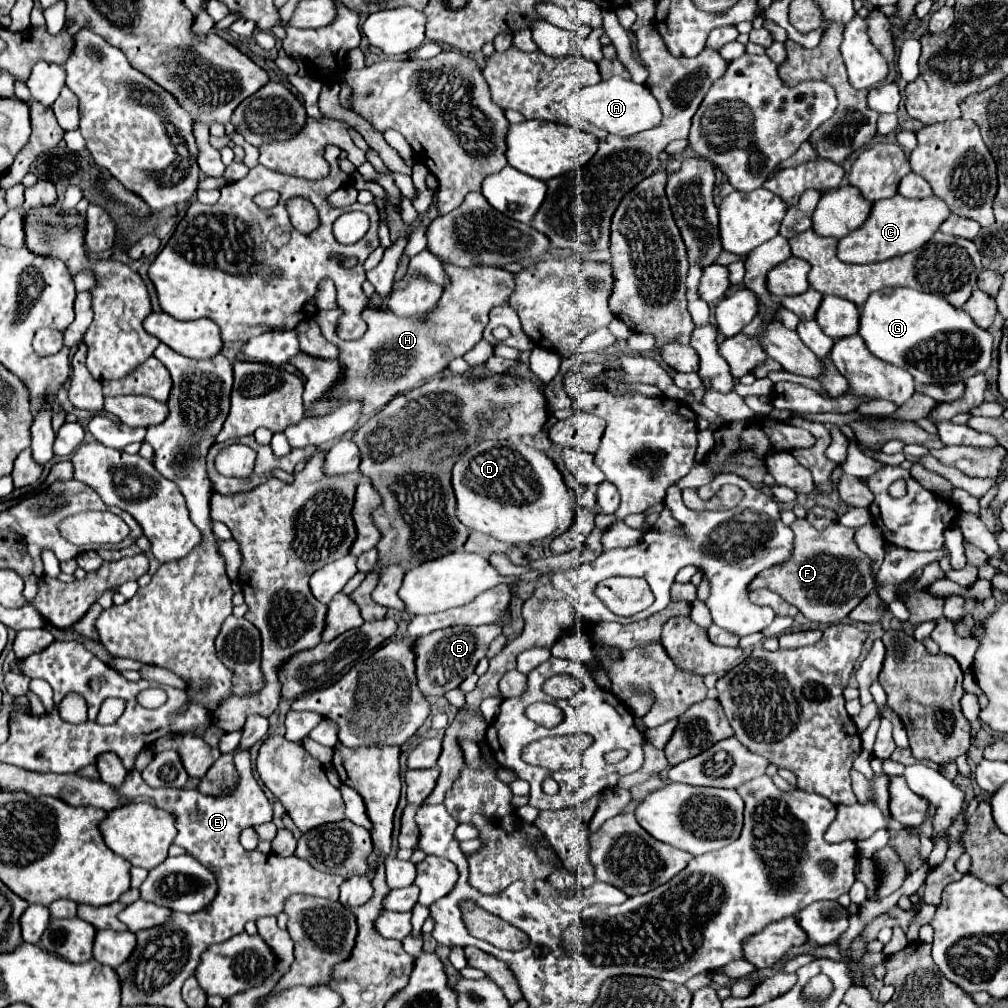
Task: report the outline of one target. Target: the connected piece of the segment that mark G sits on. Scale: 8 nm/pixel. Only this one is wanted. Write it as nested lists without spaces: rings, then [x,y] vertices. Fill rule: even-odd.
[[[895,287],[869,295],[859,313],[859,335],[867,349],[913,375],[917,383],[955,383],[983,373],[991,363],[993,337],[945,299],[917,289]]]

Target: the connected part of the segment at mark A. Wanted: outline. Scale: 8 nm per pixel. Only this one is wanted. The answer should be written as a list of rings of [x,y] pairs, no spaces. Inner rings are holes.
[[[611,77],[607,81],[601,81],[601,83],[595,83],[595,85],[585,85],[573,93],[569,93],[565,99],[563,99],[563,112],[564,112],[564,124],[559,125],[571,125],[575,129],[579,129],[581,126],[582,117],[587,119],[589,123],[597,125],[599,129],[605,129],[607,133],[611,135],[617,135],[617,137],[631,137],[635,133],[641,133],[645,129],[651,129],[655,125],[659,125],[661,121],[661,109],[659,109],[659,103],[657,99],[647,91],[645,85],[637,85],[633,81],[625,81],[621,77]]]

